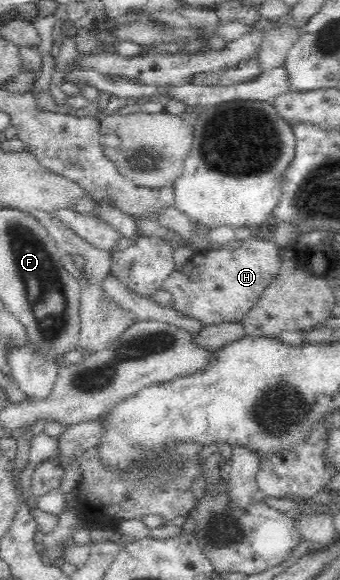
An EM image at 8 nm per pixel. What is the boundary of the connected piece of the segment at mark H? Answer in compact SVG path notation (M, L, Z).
M249 237L236 249L208 249L194 254L181 268L164 280L163 290L170 293L176 310L196 319L201 326L241 322L273 280L281 266L279 247L270 238Z

